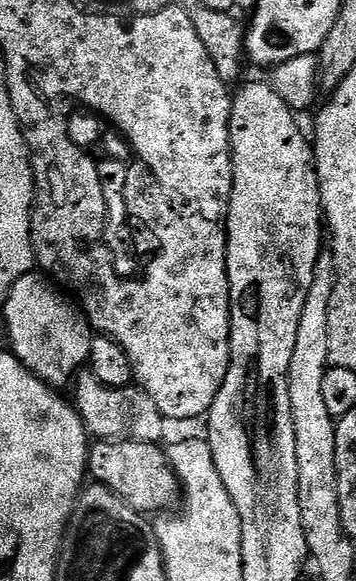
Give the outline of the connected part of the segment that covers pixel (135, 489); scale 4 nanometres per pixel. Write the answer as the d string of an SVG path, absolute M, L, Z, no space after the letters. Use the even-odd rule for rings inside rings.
M100 439L88 450L91 480L118 495L131 509L145 515L159 514L181 500L180 480L168 462L167 452L150 441L109 441ZM159 509L164 509L160 510Z

